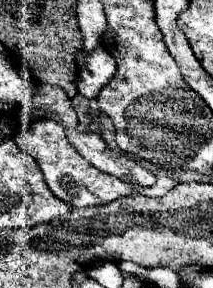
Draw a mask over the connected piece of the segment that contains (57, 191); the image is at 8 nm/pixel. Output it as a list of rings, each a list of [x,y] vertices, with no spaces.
[[[40,119],[30,123],[24,131],[20,131],[16,135],[16,145],[30,155],[32,159],[36,159],[44,181],[48,183],[50,191],[54,197],[58,197],[60,201],[64,201],[66,205],[80,209],[80,207],[96,207],[96,205],[108,205],[110,201],[118,199],[118,197],[126,197],[126,195],[144,195],[147,197],[162,197],[166,195],[180,179],[176,179],[170,171],[165,169],[155,169],[153,174],[156,177],[156,183],[150,189],[140,189],[140,187],[132,187],[116,177],[110,177],[102,171],[98,171],[94,165],[90,165],[68,141],[64,129],[50,121],[50,119]]]

